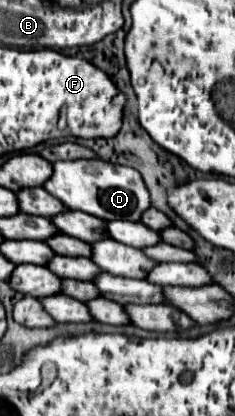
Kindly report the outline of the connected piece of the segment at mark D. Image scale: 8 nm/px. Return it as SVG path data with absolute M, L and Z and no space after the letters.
M60 160L54 162L54 174L44 184L44 188L62 200L66 208L80 210L102 220L130 220L140 222L140 216L150 208L150 194L140 176L130 166L116 166L116 164L100 164L96 174L86 172L88 160Z

